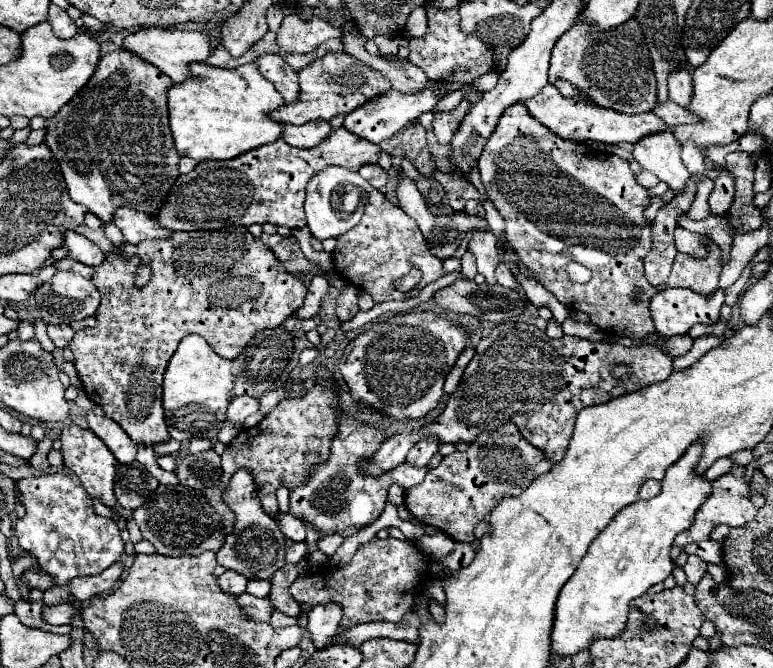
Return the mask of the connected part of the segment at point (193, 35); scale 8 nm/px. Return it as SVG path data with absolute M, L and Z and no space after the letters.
M146 27L142 31L136 31L124 39L124 49L130 49L138 53L142 59L158 67L162 73L166 73L174 83L184 83L190 79L190 63L206 63L208 57L214 51L212 37L204 31L180 31L176 27L160 29L160 27Z

